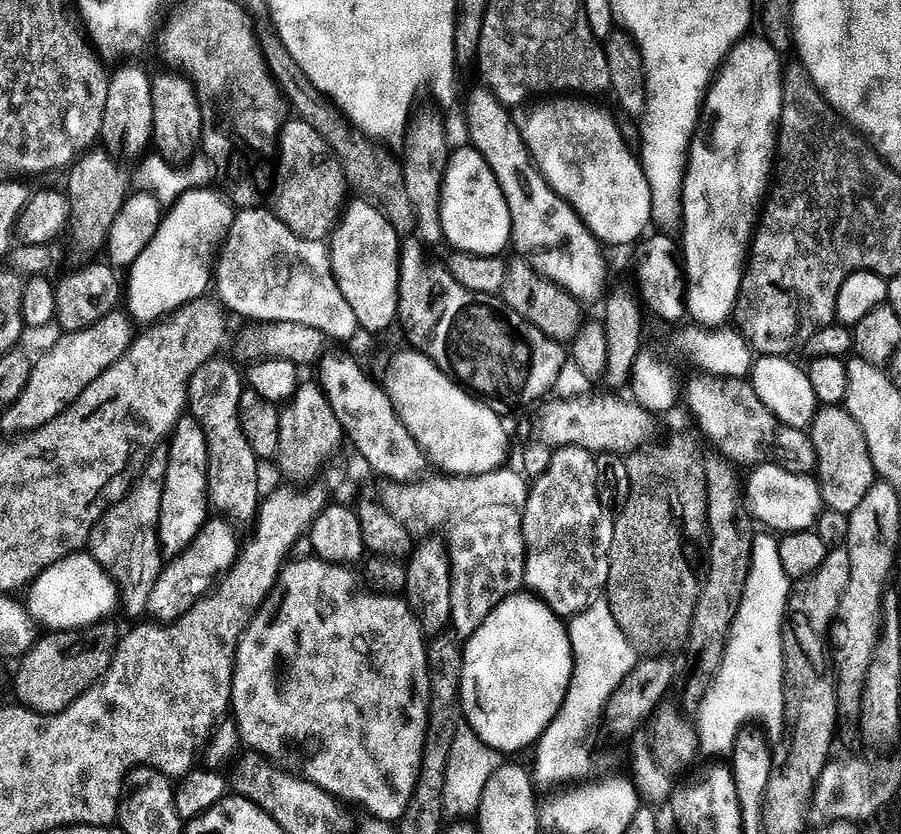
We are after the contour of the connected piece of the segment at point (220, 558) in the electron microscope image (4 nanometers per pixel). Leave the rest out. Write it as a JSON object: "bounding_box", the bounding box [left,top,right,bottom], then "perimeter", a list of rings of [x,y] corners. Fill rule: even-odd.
{"bounding_box":[147,517,240,624],"perimeter":[[[209,517],[195,541],[181,555],[175,557],[164,569],[152,590],[147,615],[162,624],[175,623],[203,597],[209,595],[216,581],[227,574],[240,555],[240,543],[229,519]]]}

